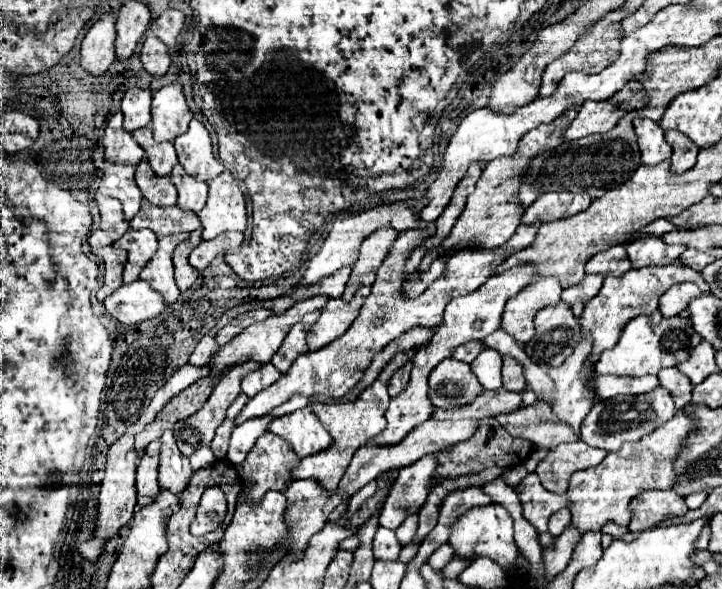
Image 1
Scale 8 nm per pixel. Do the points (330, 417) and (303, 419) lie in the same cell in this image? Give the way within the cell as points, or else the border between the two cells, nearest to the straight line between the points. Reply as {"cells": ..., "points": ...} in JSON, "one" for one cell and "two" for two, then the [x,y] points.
{"cells":"two","points":[[301,459],[317,455],[318,452],[326,451],[326,448],[333,445],[331,434],[321,425],[319,418],[313,413],[310,406]]}

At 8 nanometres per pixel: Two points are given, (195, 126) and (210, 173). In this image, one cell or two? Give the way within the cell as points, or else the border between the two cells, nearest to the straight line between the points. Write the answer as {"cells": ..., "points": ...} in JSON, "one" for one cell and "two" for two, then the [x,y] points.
{"cells":"one","points":[[200,150]]}

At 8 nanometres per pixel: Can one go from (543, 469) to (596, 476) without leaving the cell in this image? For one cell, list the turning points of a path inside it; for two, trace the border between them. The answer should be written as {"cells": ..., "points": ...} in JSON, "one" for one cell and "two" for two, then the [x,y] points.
{"cells":"two","points":[[566,494],[569,488],[569,479],[577,471],[599,465],[608,452]]}

